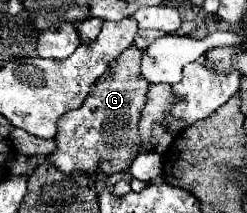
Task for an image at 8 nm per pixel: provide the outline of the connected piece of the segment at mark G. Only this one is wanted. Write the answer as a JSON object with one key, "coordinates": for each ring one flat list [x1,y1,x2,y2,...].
{"coordinates":[[130,46,110,66,110,74,104,74,98,82,94,82,86,102,64,114,58,122,58,150,50,154,50,162,58,166,62,172,74,172,82,170,86,174,114,174,126,170,134,160,134,142,138,142,138,114,140,108,146,104,146,90,148,82,142,80,140,74,140,62,142,62,142,50,136,46]]}

